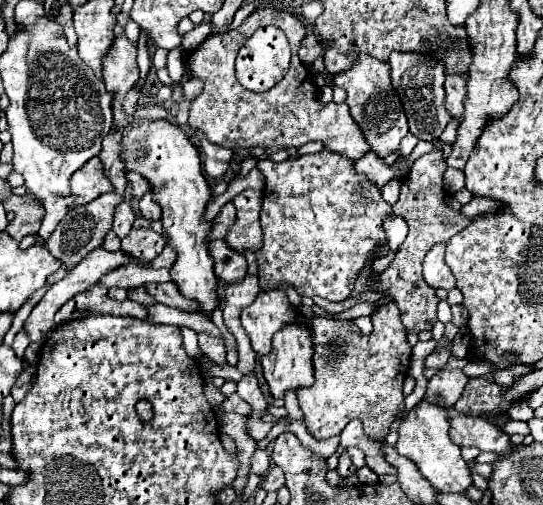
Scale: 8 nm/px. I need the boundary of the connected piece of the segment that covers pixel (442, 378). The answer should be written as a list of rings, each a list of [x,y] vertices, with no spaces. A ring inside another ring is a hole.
[[[440,370],[432,380],[428,380],[428,392],[426,400],[434,402],[440,396],[448,396],[448,404],[456,404],[456,400],[462,396],[464,386],[468,384],[468,376],[462,370]]]

